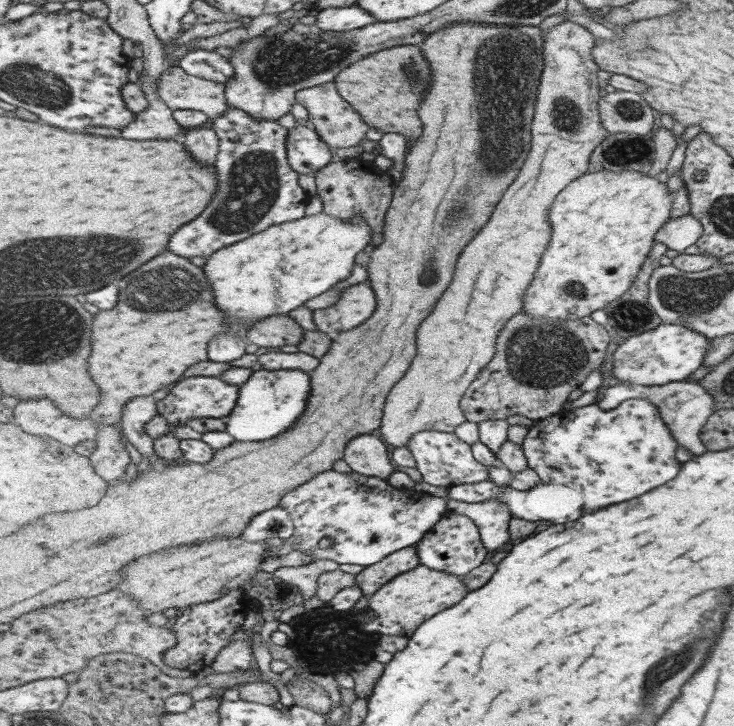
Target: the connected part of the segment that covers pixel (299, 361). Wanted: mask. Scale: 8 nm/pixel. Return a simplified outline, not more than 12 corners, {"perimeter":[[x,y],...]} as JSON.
{"perimeter":[[270,352],[257,358],[263,369],[303,370],[309,374],[320,363],[316,356]]}

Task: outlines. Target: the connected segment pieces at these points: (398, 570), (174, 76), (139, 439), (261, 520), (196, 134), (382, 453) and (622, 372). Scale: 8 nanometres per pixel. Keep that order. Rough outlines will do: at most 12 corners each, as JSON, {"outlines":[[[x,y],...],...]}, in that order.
{"outlines":[[[417,543],[357,575],[368,598],[420,565]],[[181,66],[161,74],[159,93],[174,111],[213,120],[230,106],[225,83]],[[152,396],[124,408],[123,432],[145,457],[156,453],[145,426],[159,415]],[[277,507],[257,514],[241,537],[251,542],[291,538],[295,521]],[[211,124],[188,129],[187,150],[203,167],[217,163],[220,138]],[[377,434],[356,437],[344,459],[354,472],[388,480],[395,473]],[[661,323],[613,353],[618,382],[668,385],[705,362],[712,340]]]}

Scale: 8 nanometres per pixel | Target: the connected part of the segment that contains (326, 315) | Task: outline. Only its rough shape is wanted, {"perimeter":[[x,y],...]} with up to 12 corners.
{"perimeter":[[351,286],[339,303],[313,311],[315,328],[336,339],[376,312],[372,286]]}

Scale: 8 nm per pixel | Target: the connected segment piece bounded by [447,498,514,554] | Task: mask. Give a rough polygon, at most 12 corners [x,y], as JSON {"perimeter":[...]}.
{"perimeter":[[493,498],[469,504],[449,499],[447,512],[465,514],[480,527],[494,554],[511,540],[513,514]]}

